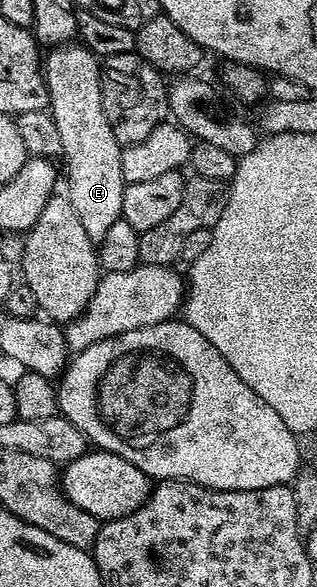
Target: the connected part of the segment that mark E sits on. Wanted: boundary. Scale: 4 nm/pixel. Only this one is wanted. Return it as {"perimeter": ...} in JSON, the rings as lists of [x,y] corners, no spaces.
{"perimeter":[[[56,45],[43,56],[44,84],[48,86],[48,102],[62,137],[62,163],[68,166],[68,200],[82,221],[82,229],[94,241],[102,240],[110,225],[122,218],[122,193],[126,186],[122,177],[121,143],[110,133],[110,121],[102,109],[100,88],[101,60],[83,45]]]}

